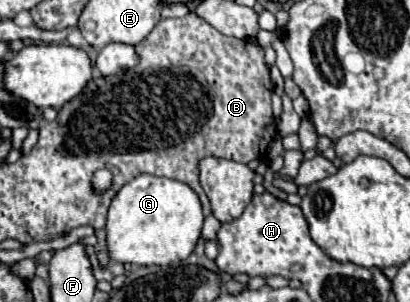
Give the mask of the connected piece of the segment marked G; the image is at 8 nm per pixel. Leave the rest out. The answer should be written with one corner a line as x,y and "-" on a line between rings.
141,174
127,182
109,206
107,216
107,254
121,264
153,266
175,264
193,252
201,238
203,210
197,194
171,178

